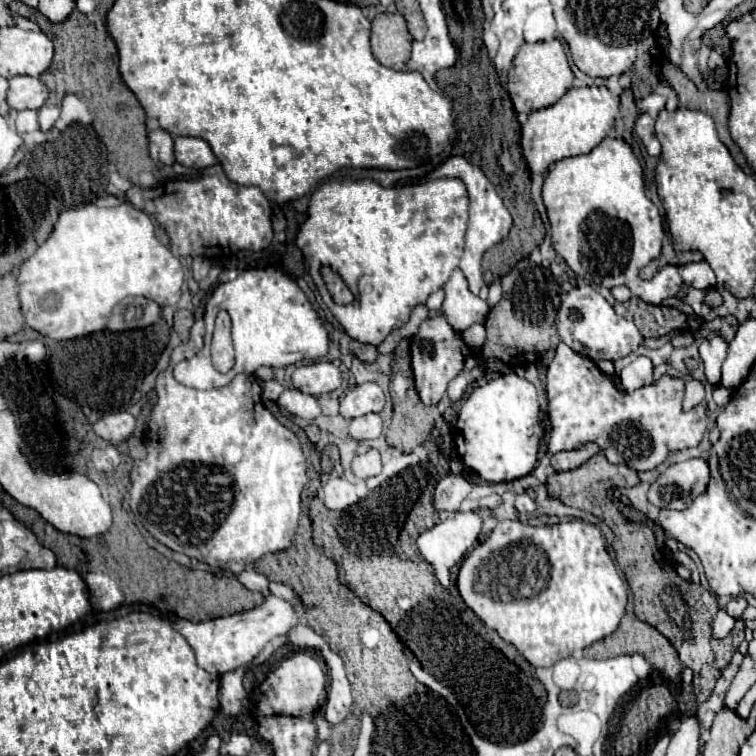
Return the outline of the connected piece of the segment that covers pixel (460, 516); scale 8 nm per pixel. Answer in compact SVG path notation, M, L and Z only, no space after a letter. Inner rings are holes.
M457 512L455 516L443 520L443 522L437 522L433 528L421 532L421 536L417 538L419 554L423 560L427 560L433 566L435 576L443 588L449 588L449 584L451 584L449 570L457 562L461 562L461 558L467 554L469 548L473 548L479 542L479 534L481 534L481 518L477 512Z

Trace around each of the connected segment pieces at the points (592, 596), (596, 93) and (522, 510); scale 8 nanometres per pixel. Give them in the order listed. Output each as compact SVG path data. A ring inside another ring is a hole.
M511 520L501 522L491 532L491 536L463 560L459 568L457 586L465 604L489 628L497 630L505 642L513 644L517 648L517 654L525 656L525 660L535 668L553 666L557 660L571 656L573 650L583 650L593 642L613 634L627 606L625 580L621 578L615 560L607 552L607 544L601 530L583 520L561 522L553 526L529 526ZM495 548L505 548L505 550L501 554L491 556Z
M605 86L569 88L555 104L529 114L521 128L521 150L531 172L541 174L557 160L589 154L611 130L619 112L619 100Z
M523 492L523 494L519 494L517 500L515 500L515 508L517 508L517 512L519 512L521 516L529 516L529 514L535 510L535 502L533 502L533 498L531 498L527 492Z

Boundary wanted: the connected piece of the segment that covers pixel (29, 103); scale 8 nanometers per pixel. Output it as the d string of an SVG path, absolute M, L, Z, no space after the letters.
M15 76L9 80L7 104L15 110L39 110L49 96L47 86L39 78Z

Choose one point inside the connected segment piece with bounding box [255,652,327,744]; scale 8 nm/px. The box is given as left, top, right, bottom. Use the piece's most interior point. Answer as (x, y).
(296, 687)

